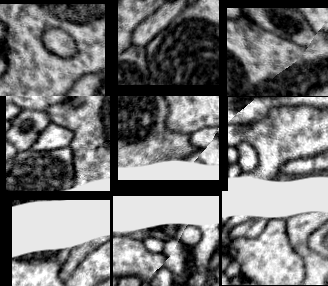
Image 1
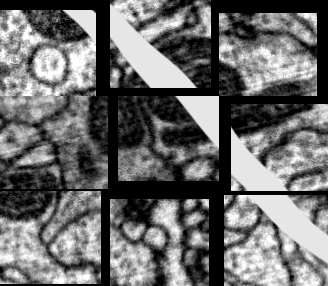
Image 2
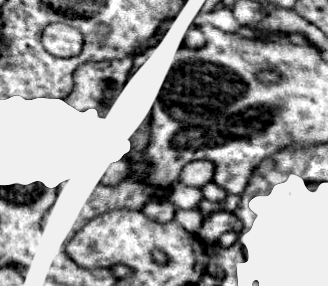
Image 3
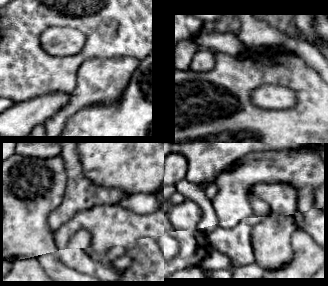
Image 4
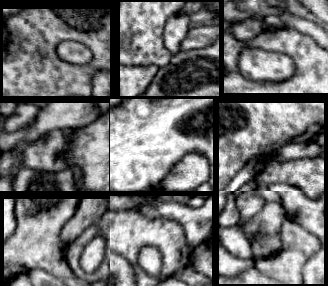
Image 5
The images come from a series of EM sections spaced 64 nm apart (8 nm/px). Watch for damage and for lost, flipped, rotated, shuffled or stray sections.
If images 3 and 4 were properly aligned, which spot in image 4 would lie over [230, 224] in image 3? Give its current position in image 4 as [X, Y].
[206, 216]

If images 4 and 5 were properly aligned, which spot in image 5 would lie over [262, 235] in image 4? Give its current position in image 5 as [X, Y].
[256, 230]

